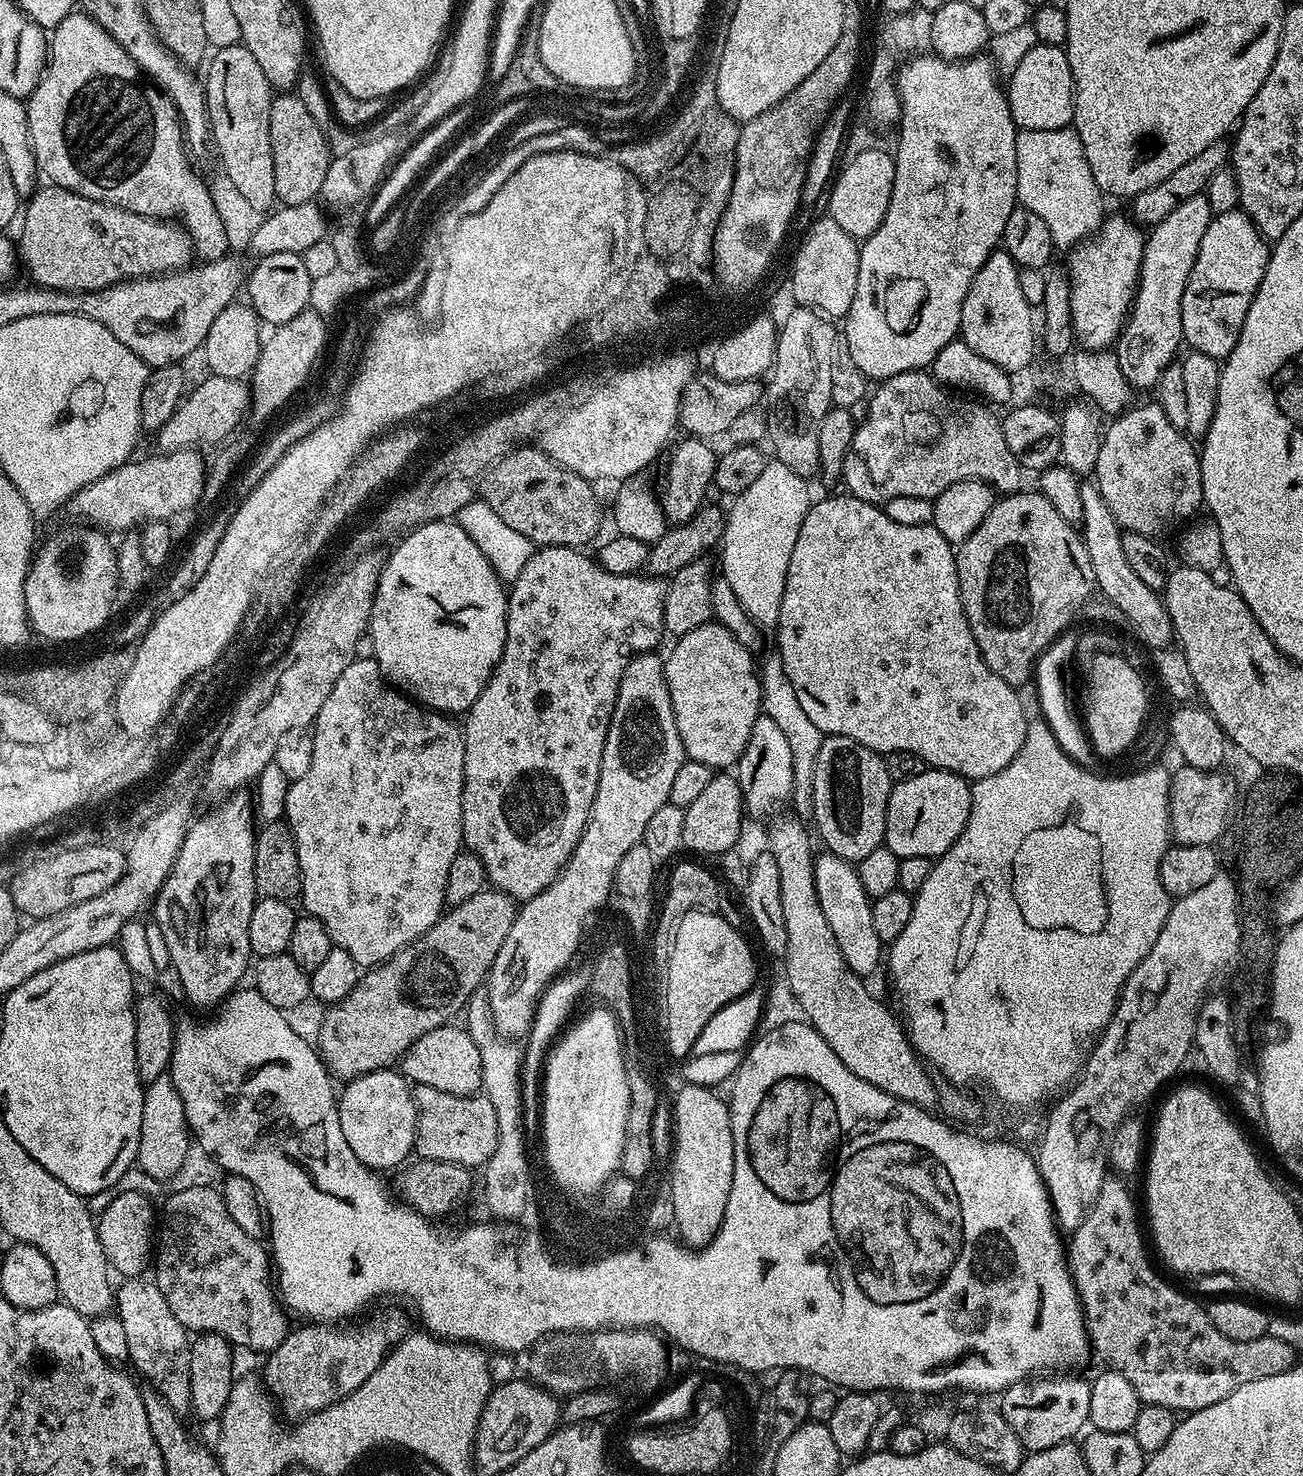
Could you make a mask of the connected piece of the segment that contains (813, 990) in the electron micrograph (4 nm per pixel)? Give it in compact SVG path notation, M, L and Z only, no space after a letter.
M777 815L769 823L773 824L768 828L766 848L774 854L774 862L778 862L778 878L782 881L782 919L786 921L786 954L782 958L782 972L788 976L794 998L802 1004L804 1020L814 1030L818 1030L830 1050L834 1050L834 1054L842 1058L842 1066L858 1074L862 1082L870 1082L870 1086L878 1086L878 1090L886 1090L886 1094L916 1104L920 1108L935 1109L936 1088L920 1066L921 1059L914 1051L905 1027L899 1019L896 1021L892 1017L891 1010L860 981L863 980L861 973L846 966L846 958L842 958L842 950L838 950L838 942L830 930L830 922L826 922L826 914L822 914L822 905L818 903L818 890L814 886L816 856L812 852L811 842L808 841L808 832L804 829L807 827L795 815L784 815Z

